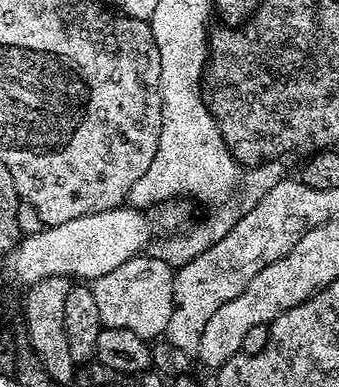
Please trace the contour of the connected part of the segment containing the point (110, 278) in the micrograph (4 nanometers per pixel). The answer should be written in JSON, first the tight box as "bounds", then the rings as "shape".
{"bounds":[91,254,174,342],"shape":[[[142,254],[123,262],[123,266],[115,266],[111,274],[103,274],[92,281],[91,289],[102,325],[131,330],[131,334],[139,334],[139,338],[150,342],[164,337],[173,309],[174,271],[174,265],[163,262],[158,256]]]}

